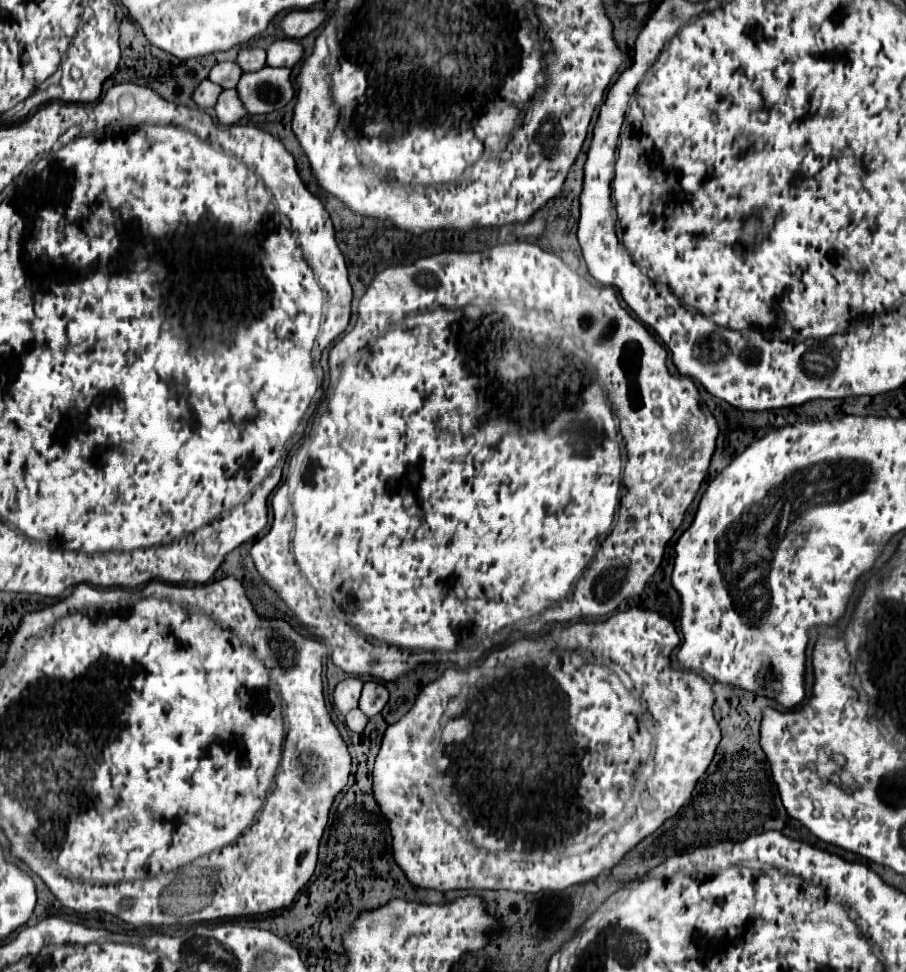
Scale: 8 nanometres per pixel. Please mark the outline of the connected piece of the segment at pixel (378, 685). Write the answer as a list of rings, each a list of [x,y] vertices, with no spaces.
[[[376,680],[364,682],[364,690],[360,696],[360,710],[366,714],[366,718],[380,714],[386,702],[388,702],[388,690],[382,682]]]

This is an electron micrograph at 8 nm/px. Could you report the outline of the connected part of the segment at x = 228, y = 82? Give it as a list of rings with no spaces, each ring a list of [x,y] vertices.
[[[220,62],[210,70],[208,80],[212,80],[222,88],[234,88],[240,76],[242,76],[242,70],[234,62]]]

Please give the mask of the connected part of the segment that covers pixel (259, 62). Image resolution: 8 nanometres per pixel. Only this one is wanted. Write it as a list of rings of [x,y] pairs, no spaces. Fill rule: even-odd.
[[[244,48],[238,52],[236,64],[244,70],[244,72],[252,72],[258,70],[266,64],[266,52],[262,48]]]

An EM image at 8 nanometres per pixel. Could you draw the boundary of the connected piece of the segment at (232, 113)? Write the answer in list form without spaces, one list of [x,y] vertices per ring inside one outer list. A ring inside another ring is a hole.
[[[222,90],[220,98],[216,100],[214,112],[216,112],[218,122],[226,124],[226,126],[230,126],[230,124],[238,122],[242,116],[246,116],[246,110],[244,110],[236,90]]]

